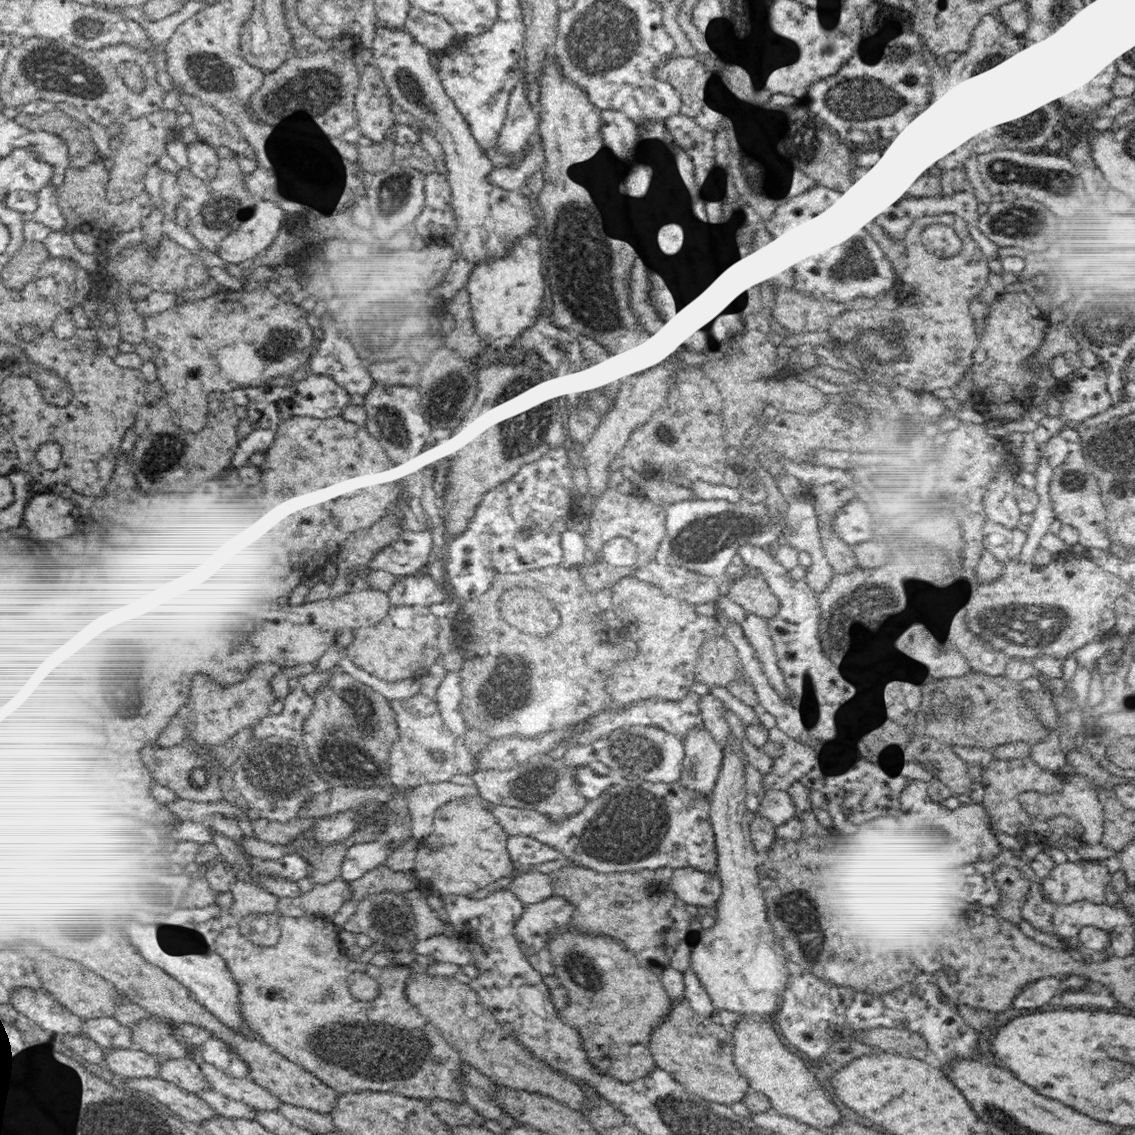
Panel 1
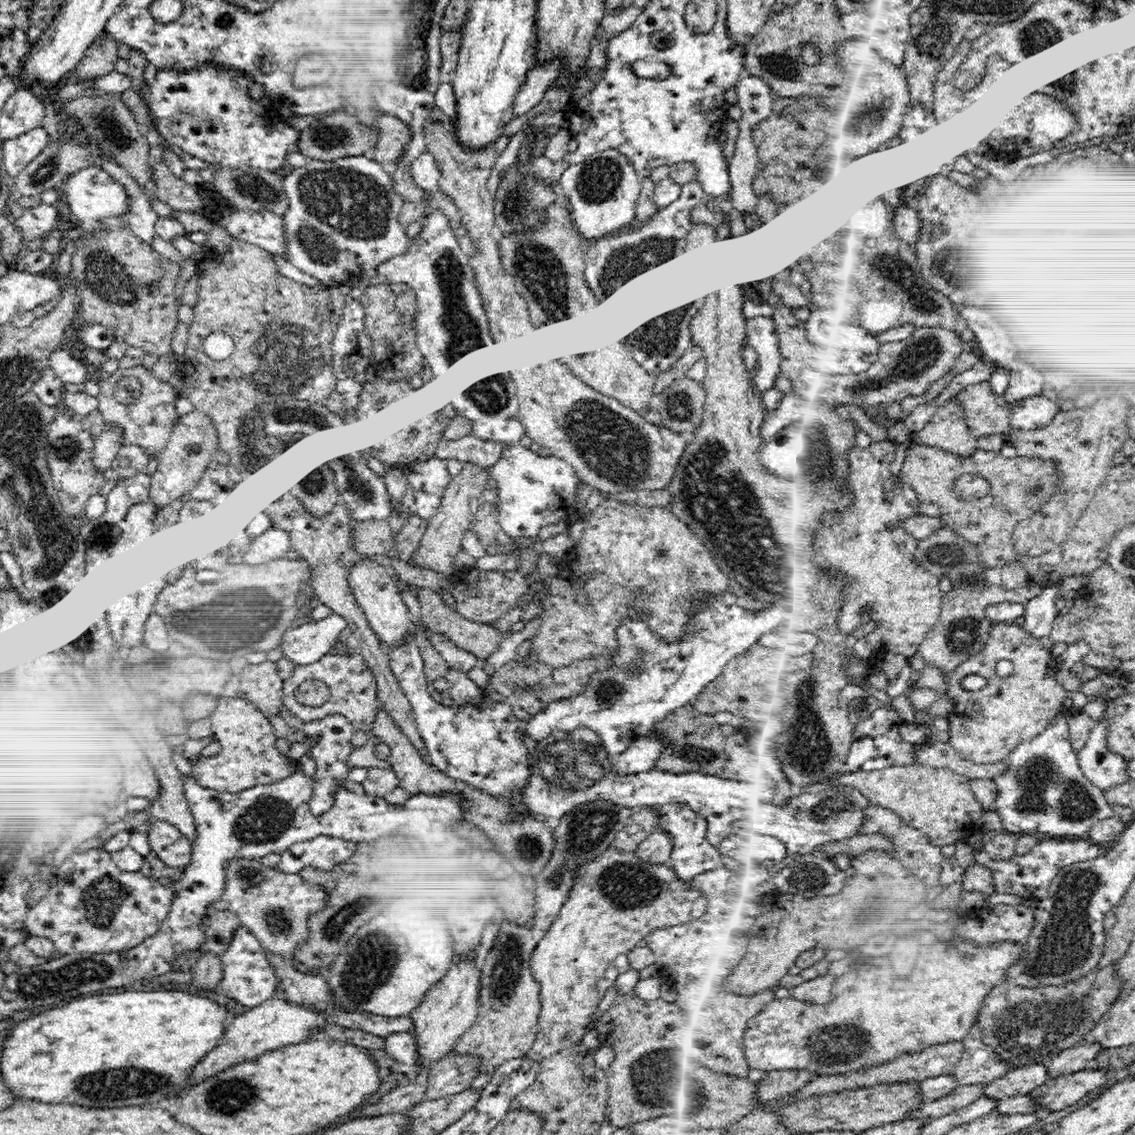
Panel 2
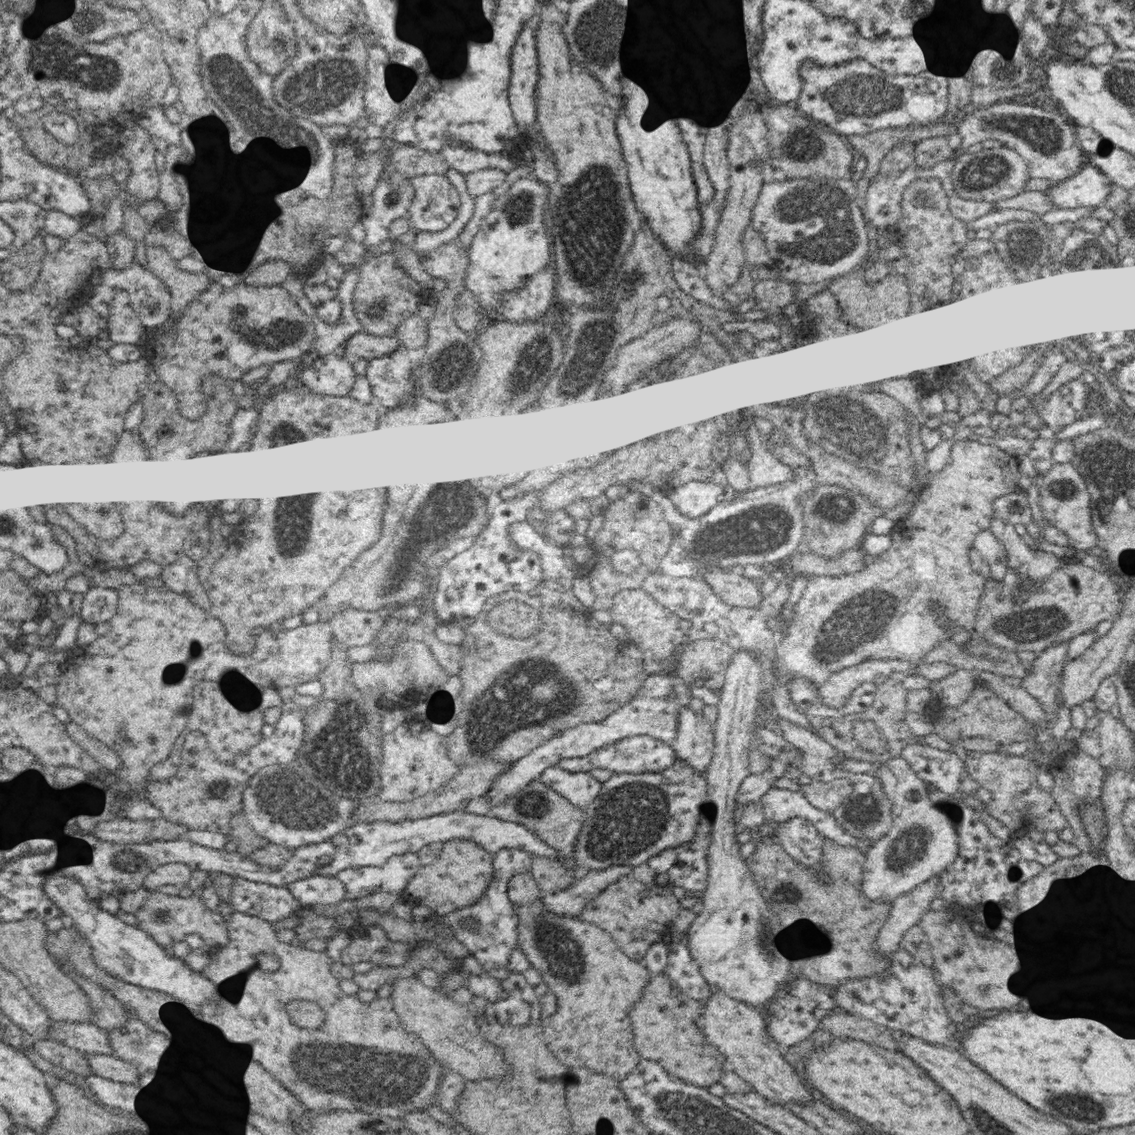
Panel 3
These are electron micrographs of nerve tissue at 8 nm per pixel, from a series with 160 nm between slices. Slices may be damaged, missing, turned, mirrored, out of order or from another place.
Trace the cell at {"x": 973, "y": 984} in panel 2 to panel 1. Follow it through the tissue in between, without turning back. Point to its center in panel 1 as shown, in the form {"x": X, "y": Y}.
{"x": 297, "y": 993}

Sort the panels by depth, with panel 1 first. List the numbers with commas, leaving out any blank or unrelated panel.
1, 3, 2

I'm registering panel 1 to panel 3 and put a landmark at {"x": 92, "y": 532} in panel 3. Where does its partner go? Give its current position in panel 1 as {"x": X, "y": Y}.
{"x": 85, "y": 505}

